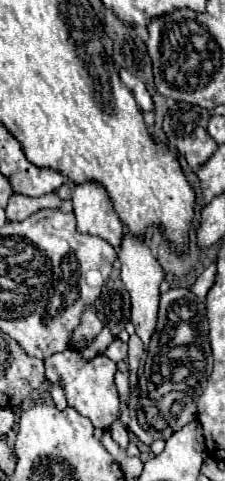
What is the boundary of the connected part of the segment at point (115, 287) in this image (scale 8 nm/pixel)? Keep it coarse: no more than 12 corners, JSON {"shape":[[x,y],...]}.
{"shape":[[119,262],[93,304],[115,338],[129,322],[129,292]]}

